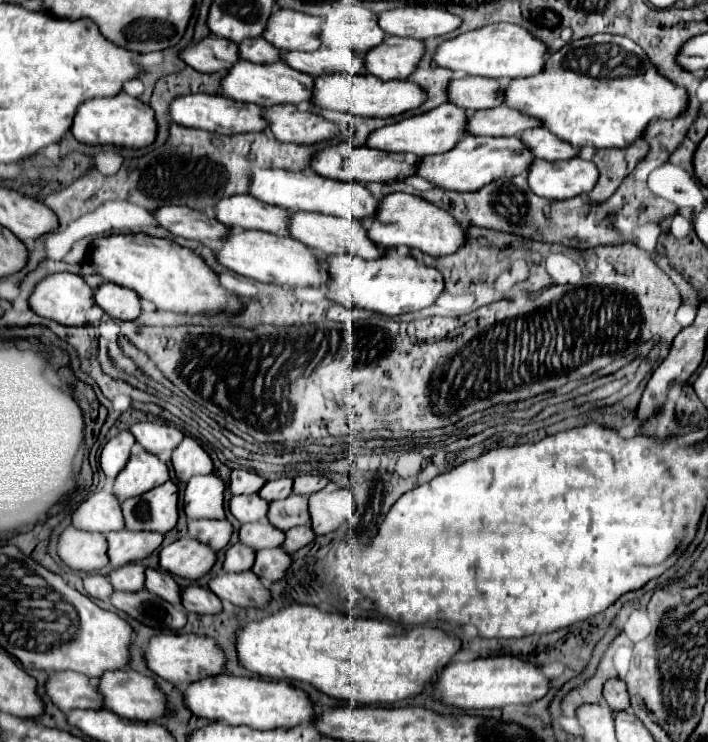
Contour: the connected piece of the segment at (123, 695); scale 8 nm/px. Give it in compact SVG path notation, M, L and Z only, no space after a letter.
M109 670L101 678L95 680L97 692L101 694L101 704L103 708L115 712L117 716L129 718L129 720L149 720L157 722L165 716L165 696L163 692L155 686L153 678L147 678L135 670Z

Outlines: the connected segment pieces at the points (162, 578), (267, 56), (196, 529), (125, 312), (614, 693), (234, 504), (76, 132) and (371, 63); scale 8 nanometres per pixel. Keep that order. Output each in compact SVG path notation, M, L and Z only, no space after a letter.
M147 568L145 570L145 588L149 592L157 594L159 598L165 598L167 602L179 604L179 584L173 580L173 576L169 572Z
M257 36L251 40L245 40L239 44L239 58L255 62L255 64L269 64L269 62L279 62L279 50L271 46L265 38Z
M187 520L187 532L213 550L223 550L229 544L233 526L227 520Z
M105 282L95 288L95 304L111 318L135 320L141 312L139 296L123 286Z
M609 678L603 684L603 698L613 710L625 710L629 708L629 696L627 696L627 686L623 678Z
M241 494L229 498L229 512L239 522L265 522L267 500L259 498L257 494Z
M119 92L107 98L85 100L77 108L71 132L83 144L115 144L127 148L143 148L155 140L157 124L155 114L147 104L143 104L133 96L127 96L125 92Z
M387 36L379 46L365 54L365 70L383 80L405 80L413 74L423 52L425 46L419 40Z

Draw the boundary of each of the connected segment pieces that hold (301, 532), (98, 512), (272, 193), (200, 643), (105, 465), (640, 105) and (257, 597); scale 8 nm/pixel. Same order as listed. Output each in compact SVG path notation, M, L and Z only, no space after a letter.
M295 526L293 530L285 532L285 542L283 542L281 548L291 554L291 552L303 548L305 544L309 544L313 538L315 538L315 534L309 526Z
M105 488L91 492L73 512L71 524L87 532L109 532L123 530L123 516L119 500Z
M251 170L247 194L259 198L261 202L291 210L291 212L319 212L331 216L345 216L353 220L367 220L375 214L379 200L369 194L369 190L361 182L337 182L329 178L321 178L311 170L291 172L291 170Z
M157 634L143 648L143 658L151 672L155 672L157 676L165 678L167 682L179 688L197 682L201 678L221 674L225 666L225 656L215 646L215 642L207 636L195 636L195 634Z
M129 430L119 432L115 438L111 438L105 444L101 452L101 470L105 472L107 478L115 478L123 470L123 466L129 460L133 444L135 444L135 438Z
M595 34L581 40L571 40L561 50L549 54L545 60L545 70L527 78L513 78L505 86L505 104L509 108L521 110L521 114L531 114L531 118L541 118L551 134L557 134L563 142L577 148L623 148L629 146L637 136L643 134L645 126L657 118L675 118L685 110L687 98L685 90L661 78L651 66L645 52L629 38L615 34Z
M253 572L241 574L217 574L209 580L209 590L221 600L229 600L235 606L265 606L269 602L269 590L259 582Z

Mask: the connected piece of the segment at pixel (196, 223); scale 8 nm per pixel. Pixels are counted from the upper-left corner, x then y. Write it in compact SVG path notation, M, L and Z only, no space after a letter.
M161 206L159 210L153 210L153 218L173 236L191 240L221 240L229 232L229 228L215 218L187 206Z

